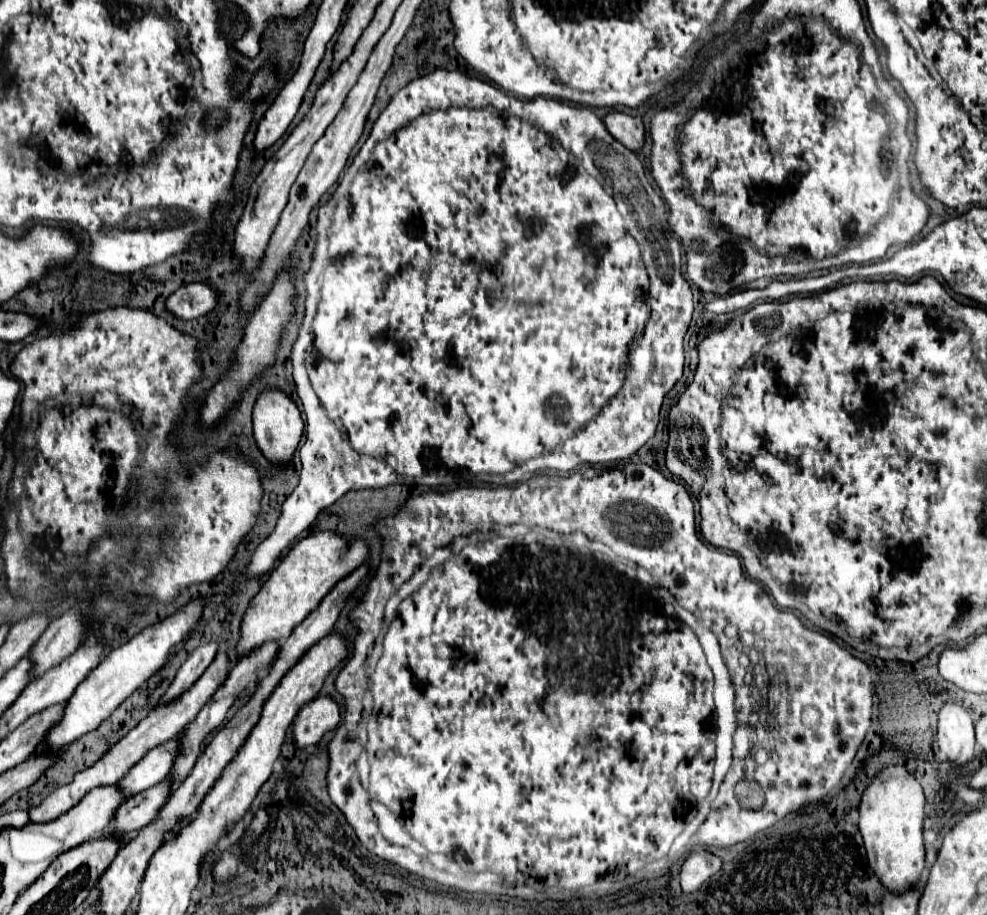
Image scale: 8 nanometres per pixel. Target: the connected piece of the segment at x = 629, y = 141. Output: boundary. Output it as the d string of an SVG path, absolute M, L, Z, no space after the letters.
M610 112L604 116L608 132L622 142L632 152L638 152L644 144L644 124L640 116L630 116L624 112Z

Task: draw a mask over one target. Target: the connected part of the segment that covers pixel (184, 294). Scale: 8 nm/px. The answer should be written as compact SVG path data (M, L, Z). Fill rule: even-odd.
M188 284L166 298L166 310L180 320L194 320L216 306L216 292L206 284Z

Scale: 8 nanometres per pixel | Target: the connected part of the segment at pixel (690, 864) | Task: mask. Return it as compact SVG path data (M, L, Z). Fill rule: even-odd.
M692 852L680 868L680 884L684 892L696 892L722 866L722 860L710 852Z

